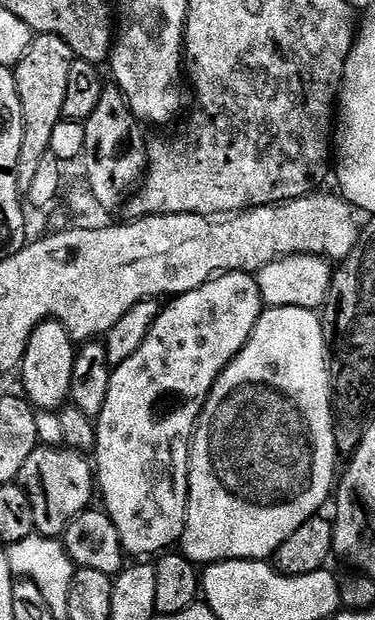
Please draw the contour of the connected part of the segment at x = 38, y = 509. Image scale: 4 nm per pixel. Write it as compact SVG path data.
M40 445L24 461L24 469L20 469L17 482L28 493L28 501L32 501L32 521L37 534L47 537L65 536L70 522L91 506L96 499L96 471L85 454L73 451L65 445L47 447Z

